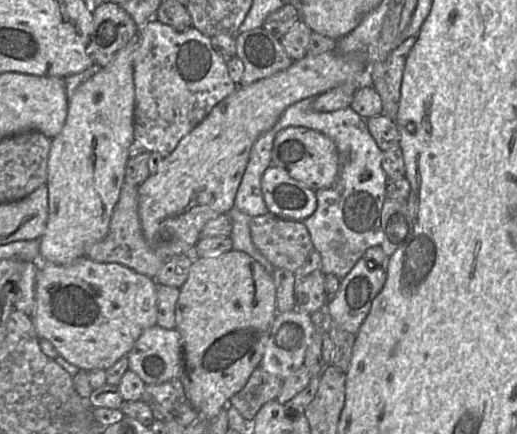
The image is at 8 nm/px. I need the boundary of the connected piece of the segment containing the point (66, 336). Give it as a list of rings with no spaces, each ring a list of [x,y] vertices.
[[[82,257],[69,265],[56,265],[51,262],[38,259],[32,261],[38,266],[36,274],[35,300],[36,311],[34,315],[29,316],[36,329],[40,339],[47,339],[52,343],[60,356],[81,370],[90,371],[93,369],[107,370],[112,367],[120,358],[126,357],[133,348],[136,340],[142,332],[150,327],[157,325],[157,282],[155,279],[149,278],[143,274],[139,274],[134,270],[118,263],[99,263],[89,258]]]

